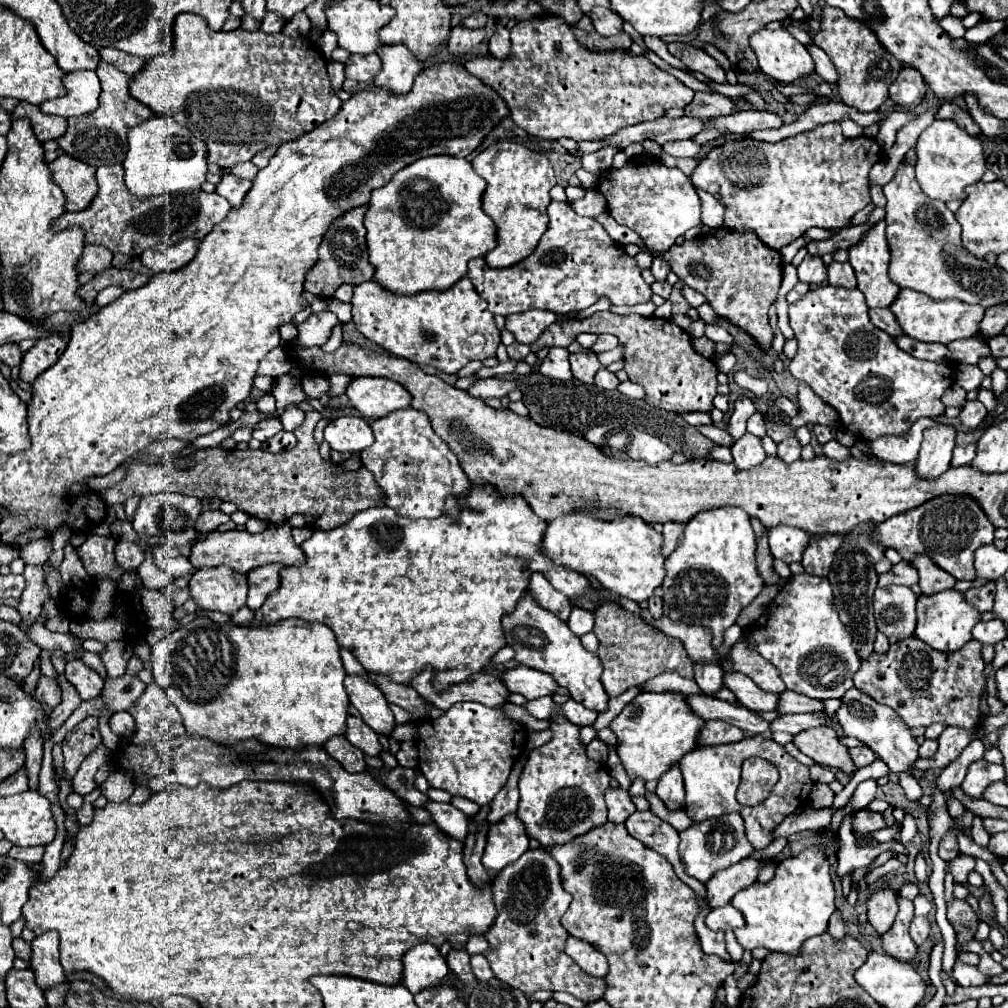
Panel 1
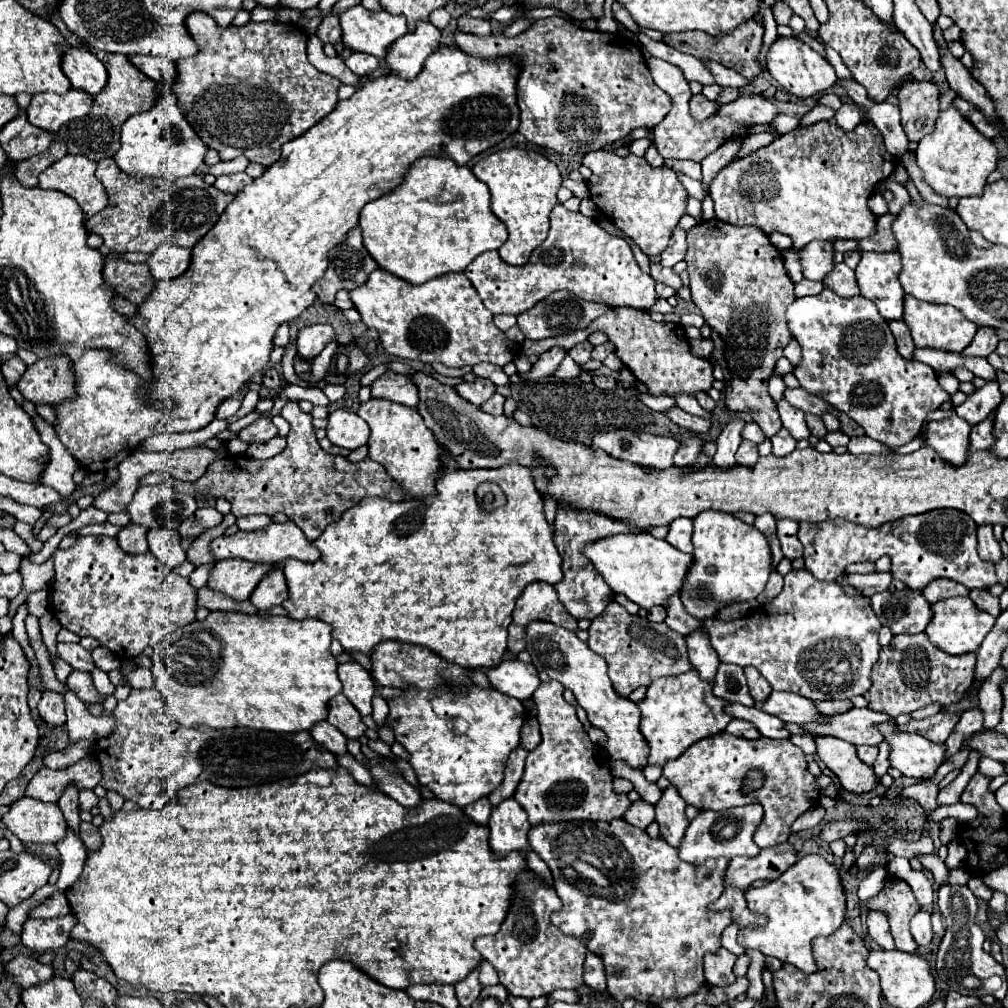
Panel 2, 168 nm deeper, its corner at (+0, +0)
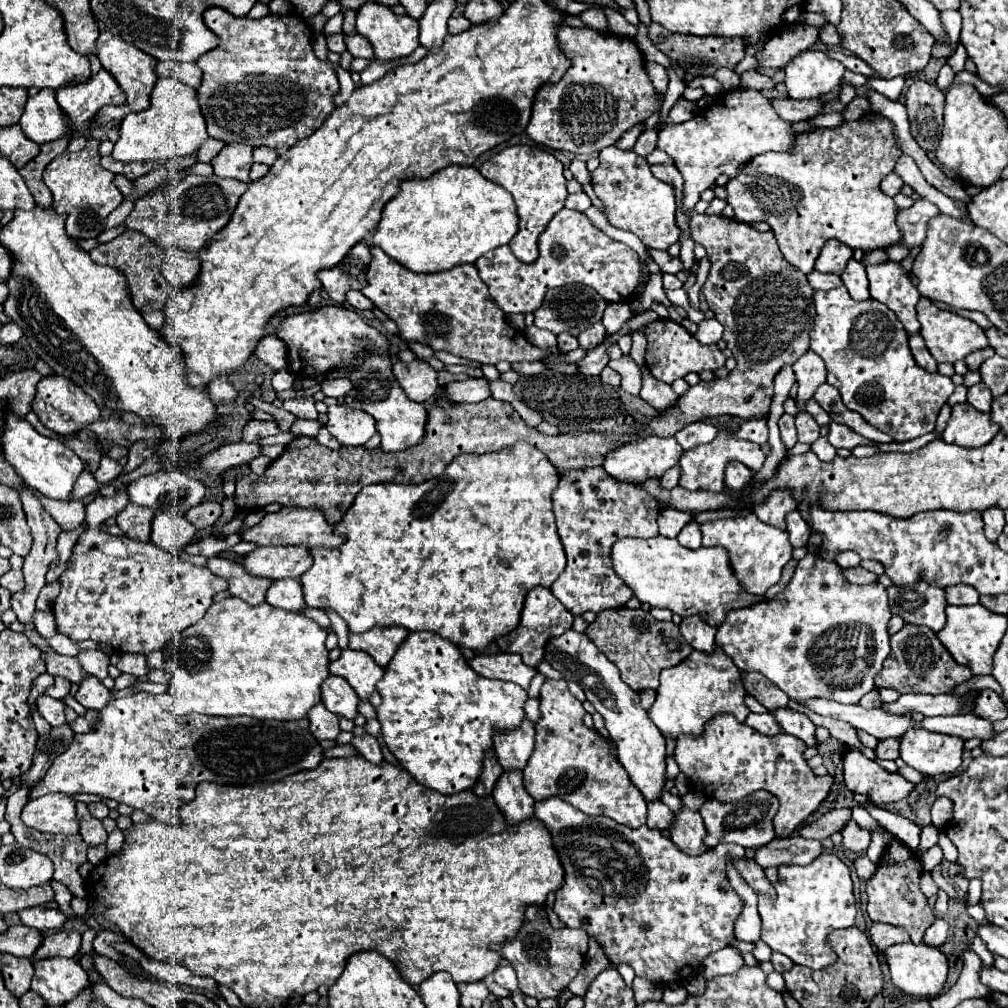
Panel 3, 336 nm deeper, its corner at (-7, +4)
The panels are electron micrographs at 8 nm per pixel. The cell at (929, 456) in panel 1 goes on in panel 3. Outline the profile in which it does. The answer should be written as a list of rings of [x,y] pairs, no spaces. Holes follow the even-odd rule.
[[[961,403],[953,405],[953,413],[941,439],[959,447],[977,449],[987,445],[997,433],[999,427],[989,421],[989,413],[979,413],[977,409],[971,409],[969,403]]]

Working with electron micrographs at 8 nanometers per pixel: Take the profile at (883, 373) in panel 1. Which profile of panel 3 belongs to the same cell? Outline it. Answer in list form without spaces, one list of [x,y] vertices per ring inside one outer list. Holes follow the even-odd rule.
[[[843,285],[831,291],[815,291],[813,303],[815,321],[811,329],[811,349],[819,353],[819,357],[823,357],[827,365],[827,383],[839,389],[843,403],[851,411],[861,413],[861,417],[867,423],[891,435],[895,441],[903,443],[931,433],[935,429],[937,413],[941,405],[949,399],[949,395],[955,391],[955,385],[951,377],[945,377],[941,373],[929,373],[915,363],[911,349],[907,345],[907,331],[903,329],[895,313],[891,313],[887,305],[875,299],[853,301]]]

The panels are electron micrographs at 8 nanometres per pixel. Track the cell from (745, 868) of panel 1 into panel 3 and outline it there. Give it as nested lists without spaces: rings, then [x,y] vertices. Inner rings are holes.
[[[793,835],[787,839],[773,839],[771,843],[755,849],[753,861],[763,869],[781,865],[809,865],[821,855],[821,851],[821,841]]]

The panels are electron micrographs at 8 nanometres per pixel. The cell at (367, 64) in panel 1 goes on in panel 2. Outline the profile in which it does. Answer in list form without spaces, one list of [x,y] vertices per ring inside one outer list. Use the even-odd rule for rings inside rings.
[[[352,53],[344,59],[344,63],[348,65],[350,71],[354,71],[358,77],[366,77],[368,73],[372,73],[378,67],[378,59],[376,57],[368,57],[366,53]]]

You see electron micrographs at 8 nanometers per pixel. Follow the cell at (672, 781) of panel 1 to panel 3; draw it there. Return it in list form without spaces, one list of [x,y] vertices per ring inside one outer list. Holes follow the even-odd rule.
[[[681,807],[673,813],[673,825],[669,829],[671,841],[685,853],[685,855],[699,855],[705,853],[707,847],[703,845],[705,829],[699,813],[691,811],[689,807]]]

